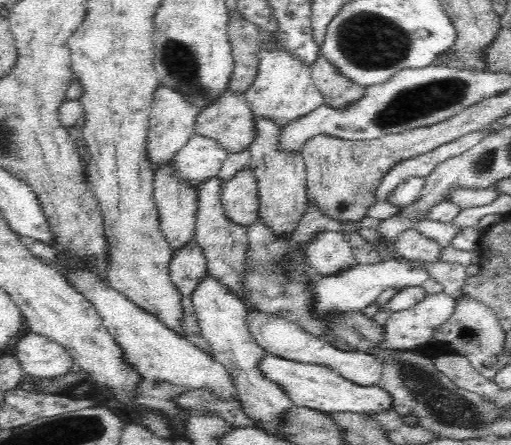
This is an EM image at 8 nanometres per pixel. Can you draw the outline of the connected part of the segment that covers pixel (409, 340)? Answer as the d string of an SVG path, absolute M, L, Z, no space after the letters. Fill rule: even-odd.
M443 291L427 295L414 308L393 313L393 316L386 323L385 338L381 340L381 344L377 344L377 349L417 351L425 348L433 340L432 337L437 328L443 326L443 323L451 318L451 314L455 312L457 304L455 297Z

